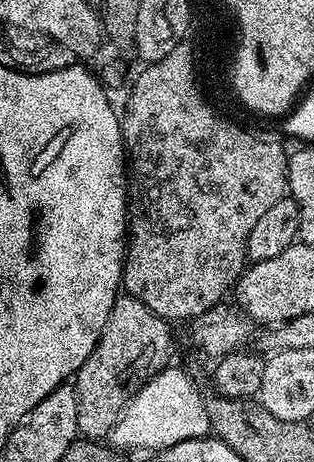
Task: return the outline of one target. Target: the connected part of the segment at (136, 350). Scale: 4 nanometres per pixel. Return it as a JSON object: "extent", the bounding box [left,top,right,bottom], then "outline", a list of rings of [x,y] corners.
{"extent":[74,294,172,441],"outline":[[[121,294],[106,317],[100,344],[86,357],[74,376],[76,429],[85,440],[100,441],[113,434],[112,394],[116,391],[116,374],[124,375],[131,367],[149,367],[155,373],[169,366],[172,355],[172,331],[169,320],[156,315],[133,295]]]}

